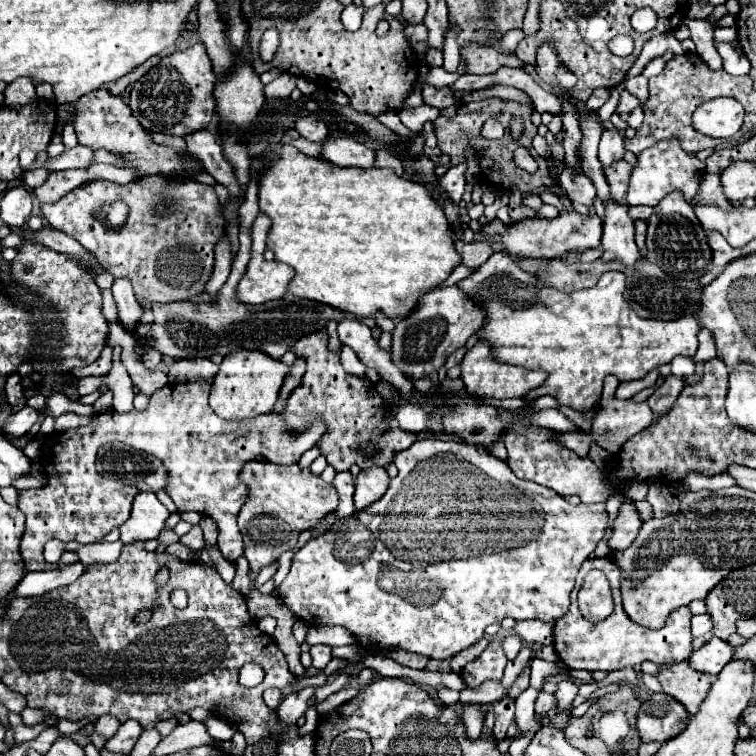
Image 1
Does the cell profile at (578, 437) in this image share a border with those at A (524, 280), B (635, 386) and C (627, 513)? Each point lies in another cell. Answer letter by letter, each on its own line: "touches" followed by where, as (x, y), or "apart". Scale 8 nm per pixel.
A: touches (603, 383)
B: touches (618, 398)
C: apart

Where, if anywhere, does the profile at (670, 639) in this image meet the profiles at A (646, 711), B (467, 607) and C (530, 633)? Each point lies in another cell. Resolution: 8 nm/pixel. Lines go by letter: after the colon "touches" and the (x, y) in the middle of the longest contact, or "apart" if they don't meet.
A: apart
B: touches (572, 590)
C: touches (553, 634)

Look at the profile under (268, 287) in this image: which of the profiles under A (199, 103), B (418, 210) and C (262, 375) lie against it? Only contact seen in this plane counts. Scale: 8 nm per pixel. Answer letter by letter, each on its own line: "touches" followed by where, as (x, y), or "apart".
A: apart
B: touches (292, 278)
C: apart

